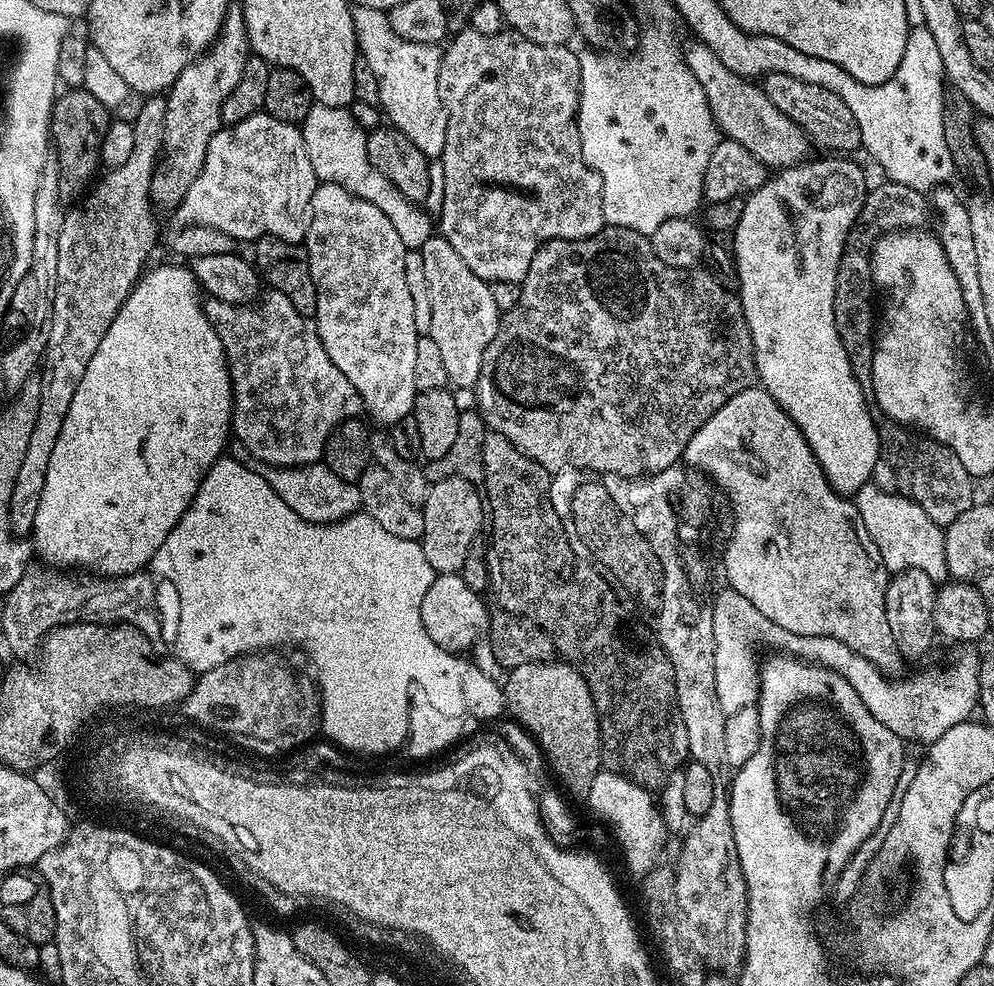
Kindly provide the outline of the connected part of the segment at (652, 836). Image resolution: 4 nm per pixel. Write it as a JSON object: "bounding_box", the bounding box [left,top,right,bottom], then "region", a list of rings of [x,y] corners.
{"bounding_box":[586,770,664,872],"region":[[[601,770],[590,786],[590,794],[586,798],[598,815],[612,823],[616,831],[615,843],[621,848],[628,848],[628,860],[636,872],[644,872],[648,864],[658,864],[660,851],[664,848],[664,820],[652,801],[653,793],[642,785],[634,783],[617,772]]]}

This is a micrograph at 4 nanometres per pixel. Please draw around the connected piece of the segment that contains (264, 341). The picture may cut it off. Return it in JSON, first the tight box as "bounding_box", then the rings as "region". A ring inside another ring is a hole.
{"bounding_box":[203,290,364,468],"region":[[[271,290],[265,291],[262,299],[253,304],[231,304],[230,302],[208,298],[203,301],[203,305],[206,318],[210,318],[210,326],[214,326],[218,338],[222,338],[222,350],[226,354],[226,362],[230,370],[230,378],[232,379],[232,432],[235,439],[237,436],[241,446],[254,459],[261,460],[261,465],[270,468],[301,468],[304,464],[315,465],[323,457],[324,447],[334,429],[344,420],[357,419],[364,412],[362,398],[358,394],[358,390],[354,390],[354,386],[350,386],[350,378],[346,378],[346,374],[342,374],[342,370],[338,370],[338,366],[334,362],[330,362],[330,354],[326,354],[326,346],[322,346],[322,338],[316,329],[315,319],[298,314],[298,310],[294,310],[294,305],[290,303],[290,298],[286,298],[286,294]]]}

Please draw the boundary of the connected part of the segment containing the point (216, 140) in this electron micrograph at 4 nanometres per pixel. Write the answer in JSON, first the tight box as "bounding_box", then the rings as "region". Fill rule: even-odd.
{"bounding_box":[174,110,317,244],"region":[[[261,110],[242,122],[221,126],[210,138],[206,162],[194,186],[174,209],[175,227],[212,227],[237,242],[277,236],[299,244],[308,234],[317,183],[300,128]]]}

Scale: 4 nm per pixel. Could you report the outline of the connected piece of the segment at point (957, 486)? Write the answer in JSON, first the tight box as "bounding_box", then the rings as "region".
{"bounding_box":[871,406,976,528],"region":[[[880,406],[876,407],[876,416],[871,420],[878,434],[881,461],[894,468],[900,495],[917,502],[929,515],[930,520],[943,528],[948,527],[955,518],[960,518],[966,510],[972,508],[976,502],[975,481],[952,448],[894,422],[885,415]]]}

